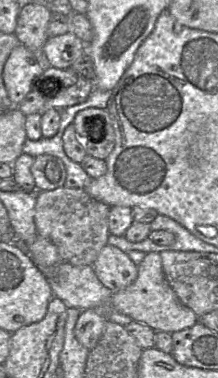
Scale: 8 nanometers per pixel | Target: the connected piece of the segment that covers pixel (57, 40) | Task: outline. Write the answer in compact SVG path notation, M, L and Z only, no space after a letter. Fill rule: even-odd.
M71 32L48 38L43 52L50 67L67 69L86 53L86 44Z

